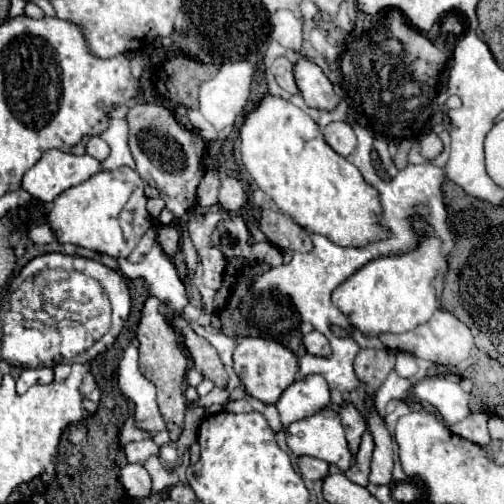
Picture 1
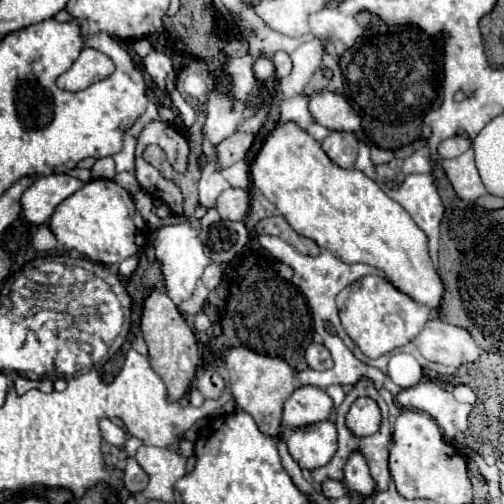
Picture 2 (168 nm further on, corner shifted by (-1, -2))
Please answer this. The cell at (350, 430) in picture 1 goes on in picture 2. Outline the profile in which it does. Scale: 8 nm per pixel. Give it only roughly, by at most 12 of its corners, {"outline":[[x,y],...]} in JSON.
{"outline":[[360,453],[344,467],[344,485],[360,499],[376,493],[376,483]]}

